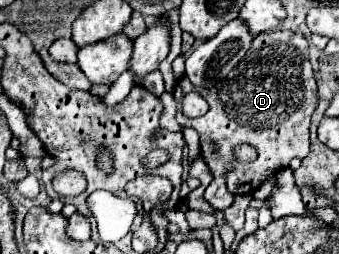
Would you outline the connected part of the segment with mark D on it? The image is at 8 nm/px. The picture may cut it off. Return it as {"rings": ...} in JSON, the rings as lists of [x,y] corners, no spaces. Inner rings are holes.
{"rings":[[[275,30],[275,32],[263,32],[257,34],[251,42],[249,52],[239,60],[235,70],[231,70],[227,82],[215,84],[211,88],[195,88],[187,76],[183,76],[175,86],[175,102],[177,102],[177,122],[181,126],[191,126],[197,130],[201,140],[201,156],[205,164],[209,166],[213,176],[223,176],[225,164],[231,162],[235,166],[233,172],[227,174],[227,186],[231,194],[253,194],[271,174],[289,168],[293,158],[303,160],[309,154],[309,120],[313,110],[317,108],[317,84],[313,78],[311,62],[309,62],[309,42],[303,38],[303,34],[295,34],[291,30]],[[197,90],[207,102],[209,112],[201,118],[185,118],[181,112],[181,100],[187,92]],[[239,144],[249,144],[257,150],[257,160],[243,164],[235,158],[235,148]]]}

